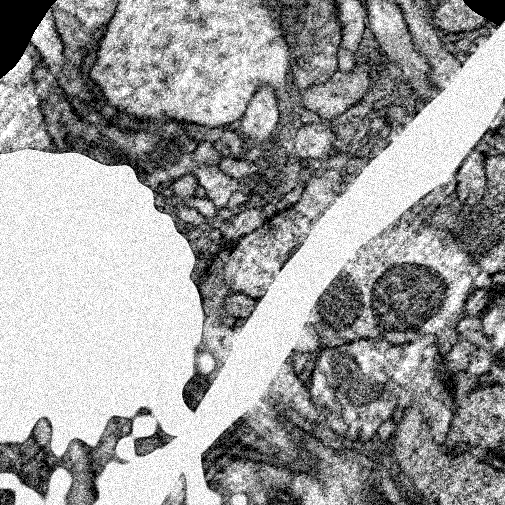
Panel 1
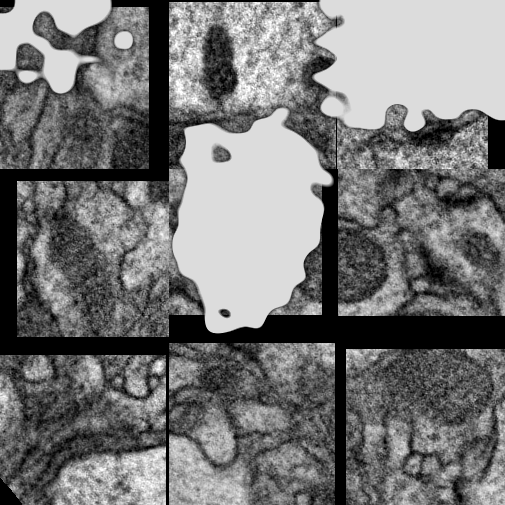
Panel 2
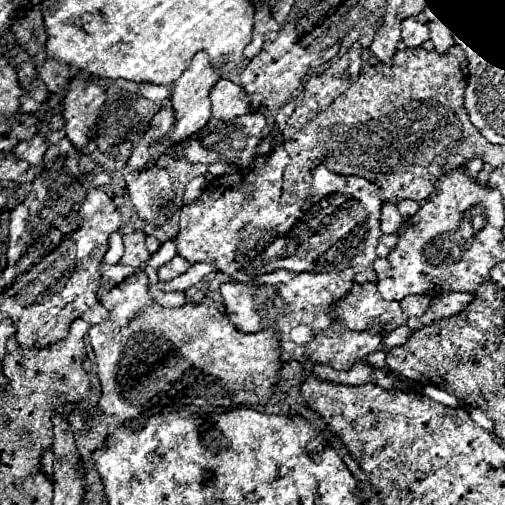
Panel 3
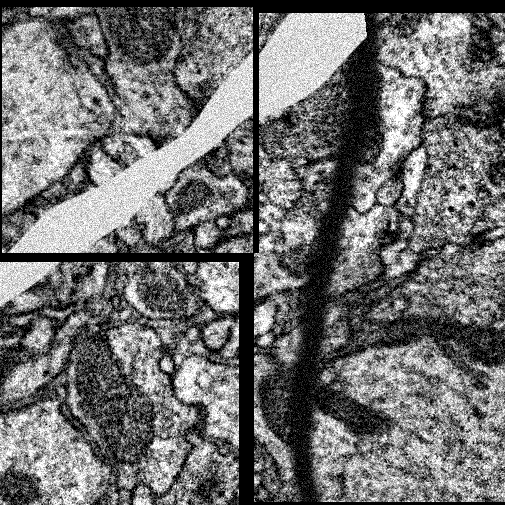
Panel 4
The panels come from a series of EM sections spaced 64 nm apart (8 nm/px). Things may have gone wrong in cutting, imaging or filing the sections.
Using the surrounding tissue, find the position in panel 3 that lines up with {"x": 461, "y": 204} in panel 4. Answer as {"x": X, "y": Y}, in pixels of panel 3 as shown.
{"x": 459, "y": 362}

